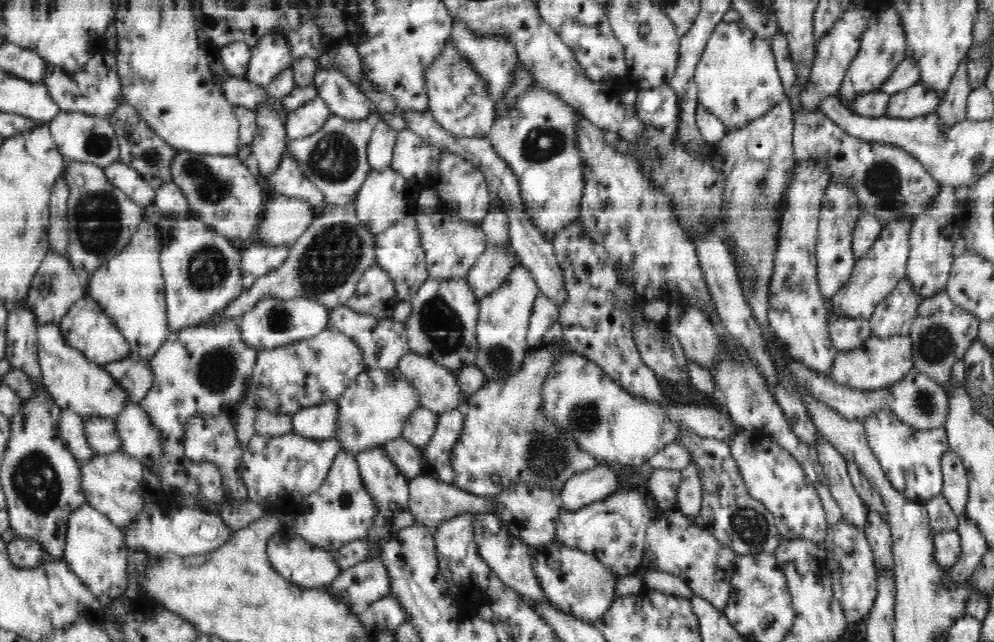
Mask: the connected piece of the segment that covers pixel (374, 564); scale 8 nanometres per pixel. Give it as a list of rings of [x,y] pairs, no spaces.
[[[368,557],[356,566],[343,570],[327,589],[338,601],[350,605],[350,609],[356,614],[390,596],[389,588],[389,573],[384,562]]]

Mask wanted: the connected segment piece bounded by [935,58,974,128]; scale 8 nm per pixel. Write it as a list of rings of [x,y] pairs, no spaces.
[[[966,58],[961,60],[950,82],[946,93],[946,101],[937,107],[935,114],[941,119],[943,126],[954,126],[967,118],[967,99],[972,93],[972,85],[968,83]]]

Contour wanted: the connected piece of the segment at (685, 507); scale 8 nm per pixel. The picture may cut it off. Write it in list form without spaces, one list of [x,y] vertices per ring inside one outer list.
[[[690,462],[687,468],[680,470],[681,480],[678,487],[676,509],[688,517],[696,517],[702,504],[702,481],[698,467]]]

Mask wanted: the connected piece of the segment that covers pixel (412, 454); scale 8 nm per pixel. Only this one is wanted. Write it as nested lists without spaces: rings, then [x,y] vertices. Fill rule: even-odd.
[[[401,437],[384,443],[383,448],[402,476],[411,479],[425,473],[422,448],[410,444]]]

